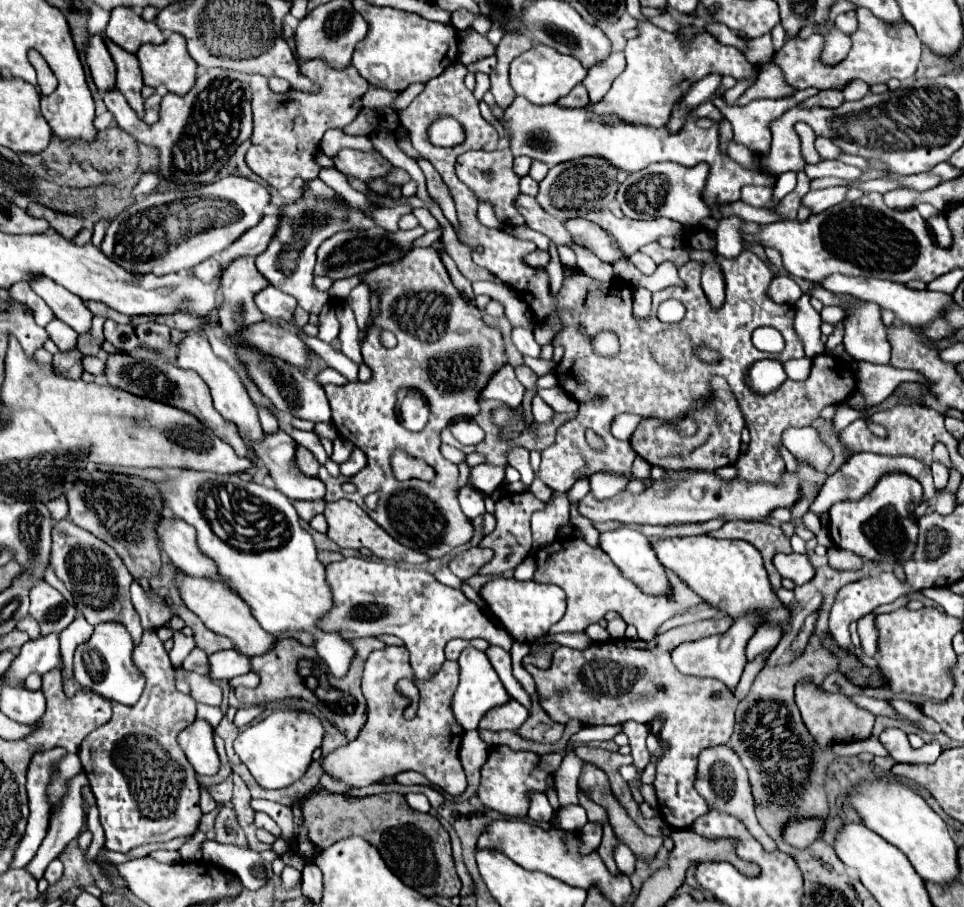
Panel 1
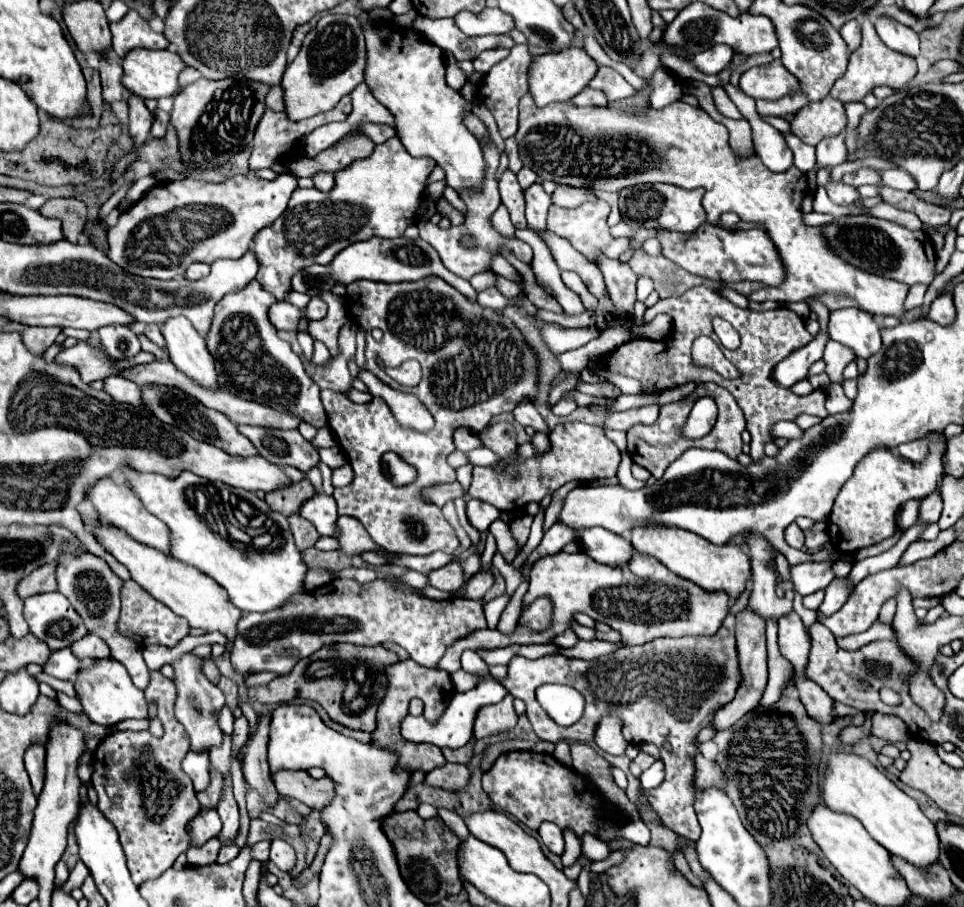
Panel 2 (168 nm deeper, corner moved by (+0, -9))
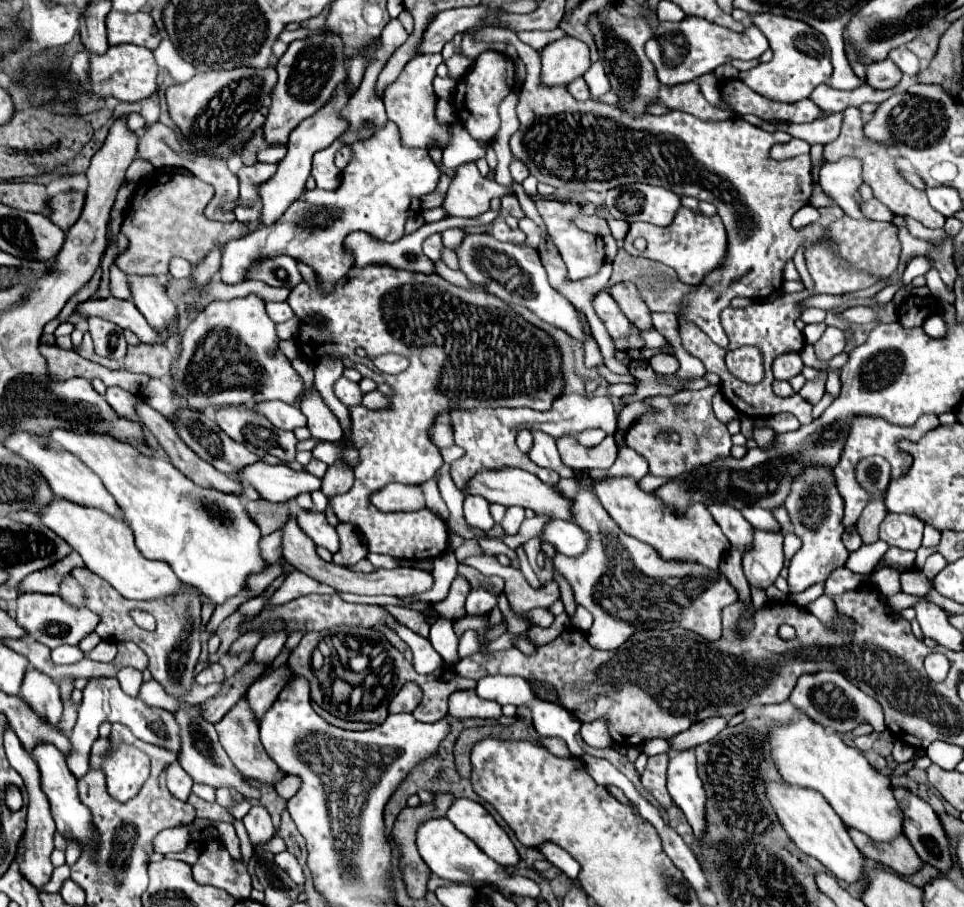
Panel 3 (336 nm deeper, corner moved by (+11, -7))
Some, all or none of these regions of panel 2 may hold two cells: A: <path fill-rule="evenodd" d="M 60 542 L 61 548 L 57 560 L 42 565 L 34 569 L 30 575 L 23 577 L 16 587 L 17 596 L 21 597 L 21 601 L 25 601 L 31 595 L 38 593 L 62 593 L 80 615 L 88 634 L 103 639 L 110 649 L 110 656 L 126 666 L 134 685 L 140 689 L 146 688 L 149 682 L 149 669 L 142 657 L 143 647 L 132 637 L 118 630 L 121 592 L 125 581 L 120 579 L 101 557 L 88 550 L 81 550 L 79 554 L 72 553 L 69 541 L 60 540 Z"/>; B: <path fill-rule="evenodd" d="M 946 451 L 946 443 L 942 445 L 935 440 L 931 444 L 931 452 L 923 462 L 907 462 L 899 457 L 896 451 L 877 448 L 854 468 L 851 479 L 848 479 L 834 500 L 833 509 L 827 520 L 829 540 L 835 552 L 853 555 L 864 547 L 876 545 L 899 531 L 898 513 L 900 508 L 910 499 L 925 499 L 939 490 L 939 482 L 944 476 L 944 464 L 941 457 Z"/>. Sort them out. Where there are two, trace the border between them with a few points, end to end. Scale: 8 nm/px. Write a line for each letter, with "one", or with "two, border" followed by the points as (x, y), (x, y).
A: two, border (55, 562), (54, 576), (57, 591)
B: one

